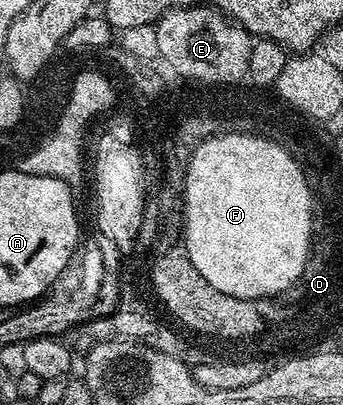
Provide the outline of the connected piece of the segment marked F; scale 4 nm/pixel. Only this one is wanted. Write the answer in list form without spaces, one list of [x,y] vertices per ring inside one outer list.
[[[223,132],[221,141],[211,144],[195,162],[195,182],[184,185],[183,250],[191,264],[199,268],[203,280],[207,280],[211,288],[219,288],[219,292],[233,290],[233,294],[265,297],[273,290],[281,290],[281,286],[289,286],[287,280],[281,282],[283,272],[293,272],[285,278],[297,278],[297,262],[305,262],[305,220],[309,220],[309,204],[303,200],[305,182],[298,164],[289,162],[289,158],[281,154],[280,146],[273,138]]]

